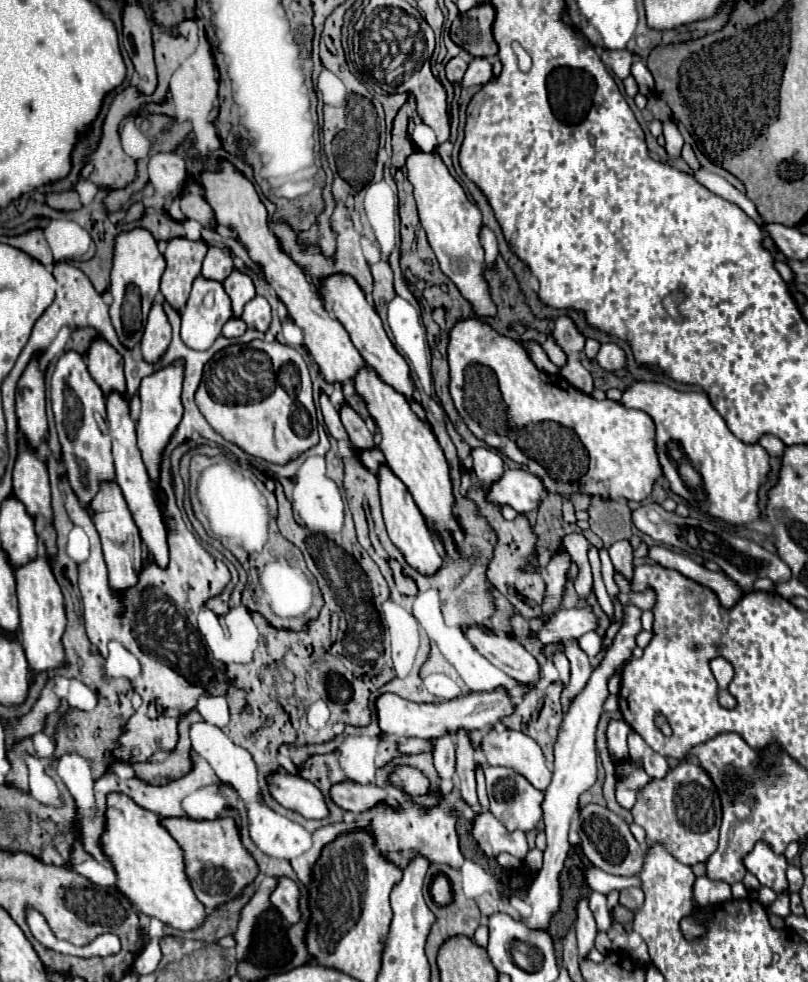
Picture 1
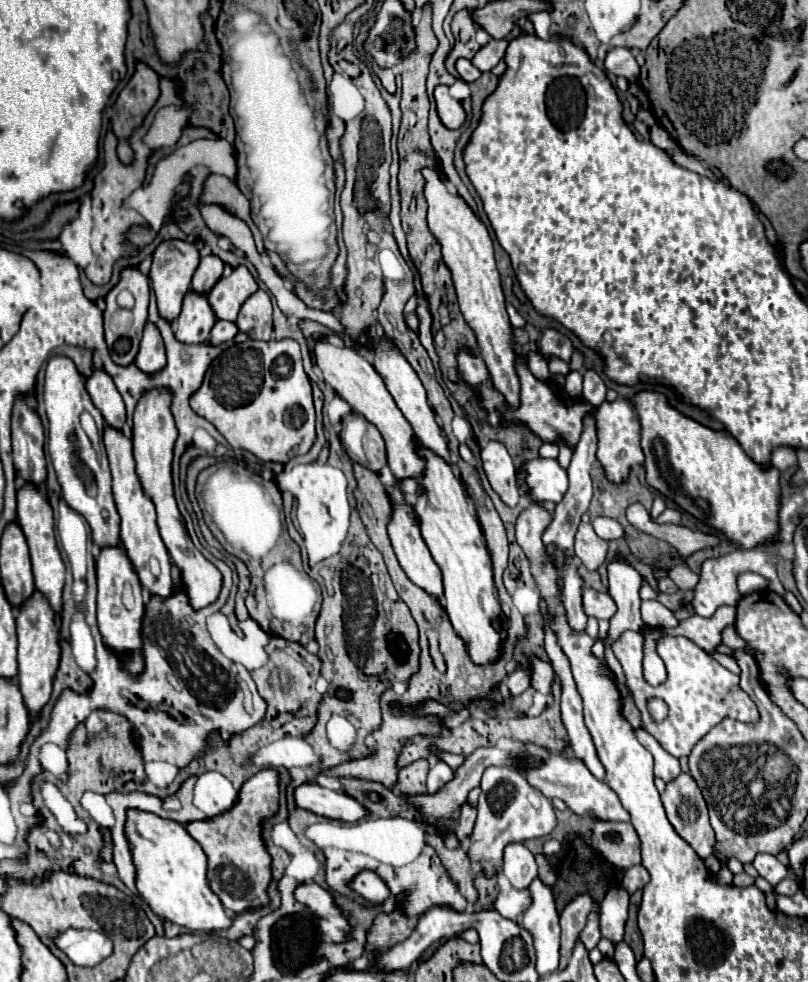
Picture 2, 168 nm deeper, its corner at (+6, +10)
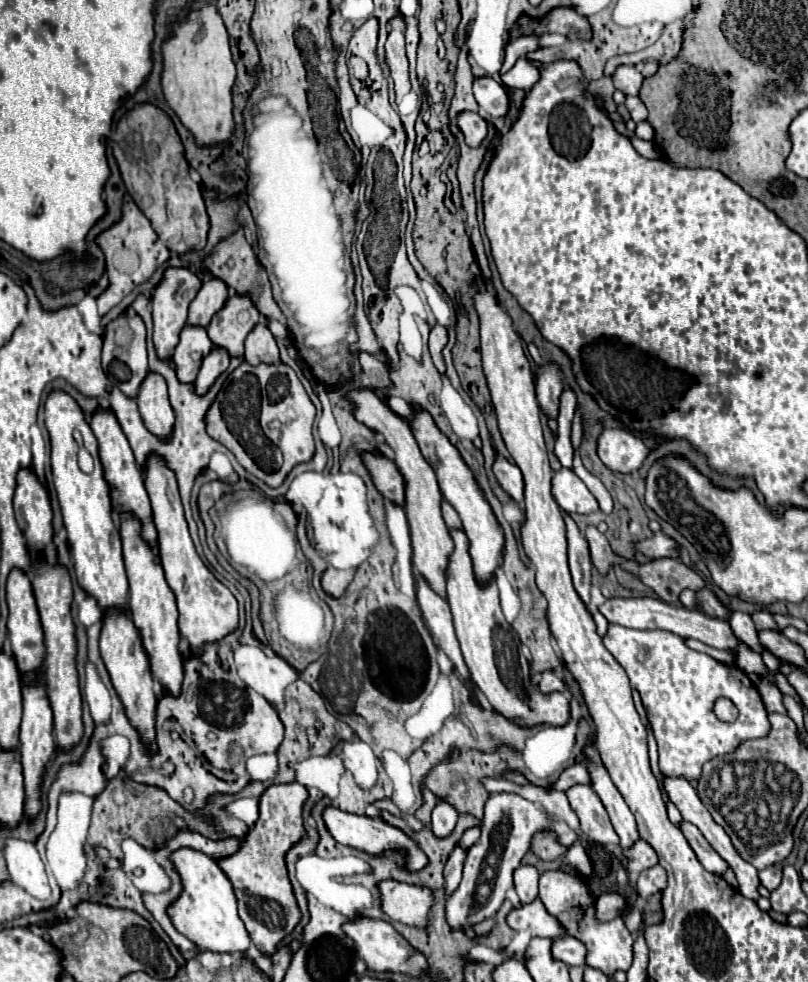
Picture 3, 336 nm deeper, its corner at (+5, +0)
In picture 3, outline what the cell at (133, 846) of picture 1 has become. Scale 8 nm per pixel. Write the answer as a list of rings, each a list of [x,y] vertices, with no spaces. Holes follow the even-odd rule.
[[[182,848],[174,852],[172,862],[180,872],[182,884],[184,884],[184,892],[168,910],[176,930],[184,934],[188,940],[192,940],[200,950],[226,952],[226,954],[248,952],[248,948],[252,946],[252,940],[244,922],[238,916],[238,900],[222,868],[206,854],[190,848]]]

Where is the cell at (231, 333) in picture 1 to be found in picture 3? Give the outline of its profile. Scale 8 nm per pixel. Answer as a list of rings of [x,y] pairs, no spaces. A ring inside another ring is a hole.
[[[212,350],[200,366],[198,378],[194,382],[194,392],[198,396],[204,396],[212,388],[216,378],[228,368],[228,364],[230,364],[230,356],[226,354],[226,350]]]

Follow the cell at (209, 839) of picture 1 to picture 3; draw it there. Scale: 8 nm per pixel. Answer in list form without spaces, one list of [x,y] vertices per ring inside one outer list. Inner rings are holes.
[[[298,782],[270,786],[260,798],[260,818],[242,840],[240,850],[234,856],[218,862],[218,866],[224,870],[234,886],[238,912],[246,924],[252,942],[266,956],[276,952],[280,942],[292,934],[302,918],[284,858],[286,852],[306,836],[302,820],[302,808],[306,800],[308,792]]]

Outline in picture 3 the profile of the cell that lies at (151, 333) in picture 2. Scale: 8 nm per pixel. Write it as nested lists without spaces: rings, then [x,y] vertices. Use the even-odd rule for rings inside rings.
[[[160,374],[146,376],[136,402],[144,426],[160,440],[170,440],[174,430],[174,412],[168,402],[166,382]]]

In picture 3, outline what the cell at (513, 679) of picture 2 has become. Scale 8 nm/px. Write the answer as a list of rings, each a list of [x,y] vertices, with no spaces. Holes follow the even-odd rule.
[[[552,670],[542,672],[542,680],[540,680],[538,688],[540,688],[542,692],[566,692],[564,680],[562,680],[556,672],[552,672]]]

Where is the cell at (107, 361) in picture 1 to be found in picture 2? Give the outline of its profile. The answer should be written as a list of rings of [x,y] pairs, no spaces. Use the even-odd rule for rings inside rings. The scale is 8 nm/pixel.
[[[93,368],[91,376],[87,376],[87,392],[93,404],[105,416],[107,424],[113,428],[123,428],[125,404],[113,378],[103,368]]]

